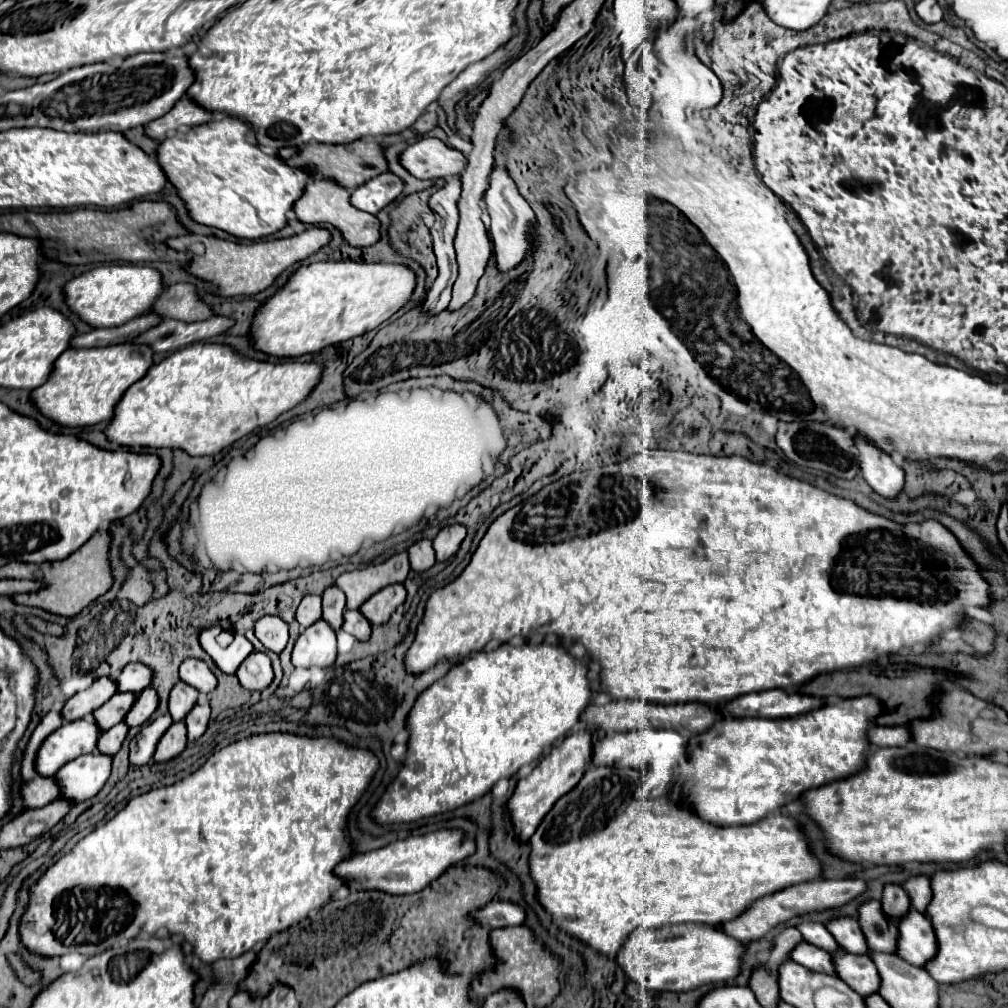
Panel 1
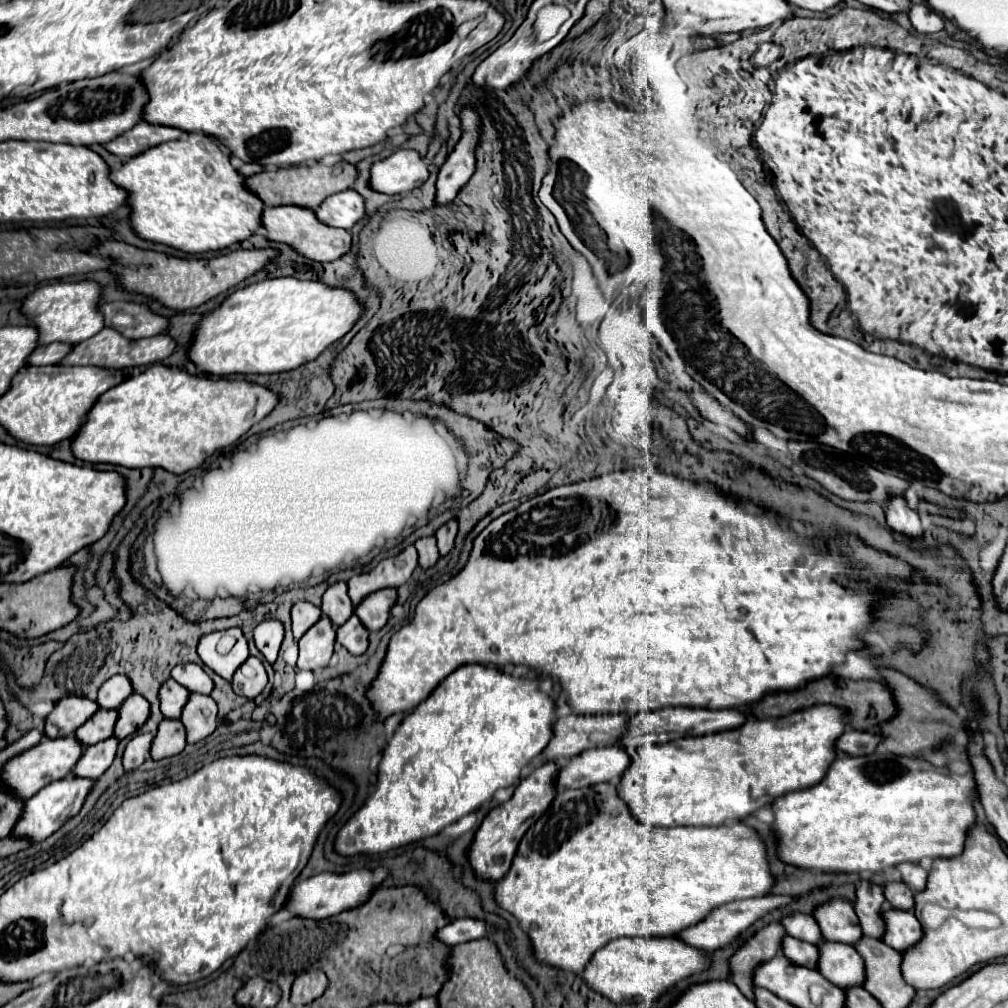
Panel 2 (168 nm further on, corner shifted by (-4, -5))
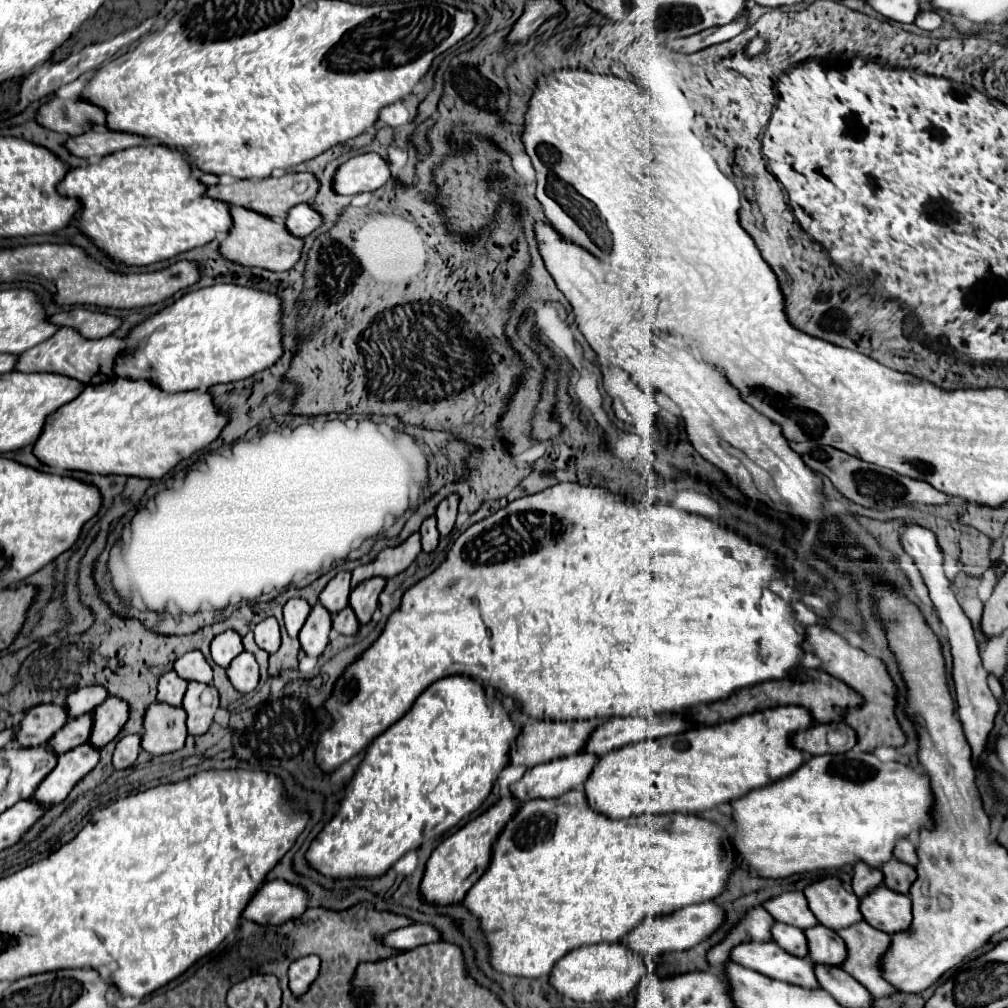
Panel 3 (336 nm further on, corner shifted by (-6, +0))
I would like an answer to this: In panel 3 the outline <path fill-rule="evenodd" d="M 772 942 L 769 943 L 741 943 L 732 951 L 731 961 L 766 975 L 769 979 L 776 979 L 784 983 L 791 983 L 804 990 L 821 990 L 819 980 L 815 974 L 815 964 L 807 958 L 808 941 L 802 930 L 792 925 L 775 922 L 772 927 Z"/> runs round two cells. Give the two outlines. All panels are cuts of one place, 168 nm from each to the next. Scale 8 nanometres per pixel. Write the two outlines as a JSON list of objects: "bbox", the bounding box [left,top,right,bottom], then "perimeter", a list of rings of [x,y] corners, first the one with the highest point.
[{"bbox":[771,922,808,958],"perimeter":[[[775,922],[775,926],[771,930],[772,939],[779,947],[787,951],[789,955],[807,958],[808,941],[802,930],[792,925]]]},{"bbox":[731,943,821,990],"perimeter":[[[741,943],[732,951],[731,961],[776,979],[791,983],[804,990],[821,990],[810,958],[789,955],[777,943]]]}]

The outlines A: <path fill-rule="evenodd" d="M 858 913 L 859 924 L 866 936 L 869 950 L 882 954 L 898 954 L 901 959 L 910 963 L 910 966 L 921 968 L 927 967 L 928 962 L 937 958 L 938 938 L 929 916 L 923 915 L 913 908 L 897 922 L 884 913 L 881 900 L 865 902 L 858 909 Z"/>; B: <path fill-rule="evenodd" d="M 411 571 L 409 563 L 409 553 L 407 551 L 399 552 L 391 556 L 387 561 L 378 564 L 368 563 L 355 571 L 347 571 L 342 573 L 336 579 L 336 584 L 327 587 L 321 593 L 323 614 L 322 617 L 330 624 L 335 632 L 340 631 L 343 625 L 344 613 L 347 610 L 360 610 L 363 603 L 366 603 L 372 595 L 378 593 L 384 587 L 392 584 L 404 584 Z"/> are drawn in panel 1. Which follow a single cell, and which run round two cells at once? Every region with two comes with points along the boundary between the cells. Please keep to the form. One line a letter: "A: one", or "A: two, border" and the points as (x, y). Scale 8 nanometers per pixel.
A: two, border (899, 922), (897, 938), (897, 953)
B: two, border (335, 585), (343, 592), (347, 609)

